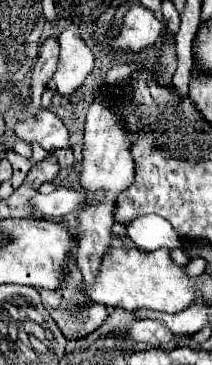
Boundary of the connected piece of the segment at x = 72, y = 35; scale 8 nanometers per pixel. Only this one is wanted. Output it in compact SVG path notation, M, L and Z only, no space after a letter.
M72 22L60 34L60 60L52 76L54 86L60 94L72 94L82 86L86 76L94 68L94 54L78 34L78 26Z

